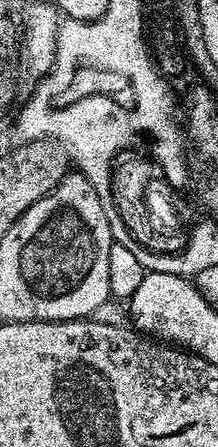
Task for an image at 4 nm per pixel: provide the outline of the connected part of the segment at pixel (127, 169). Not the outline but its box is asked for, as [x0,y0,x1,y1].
[112,153,187,256]

